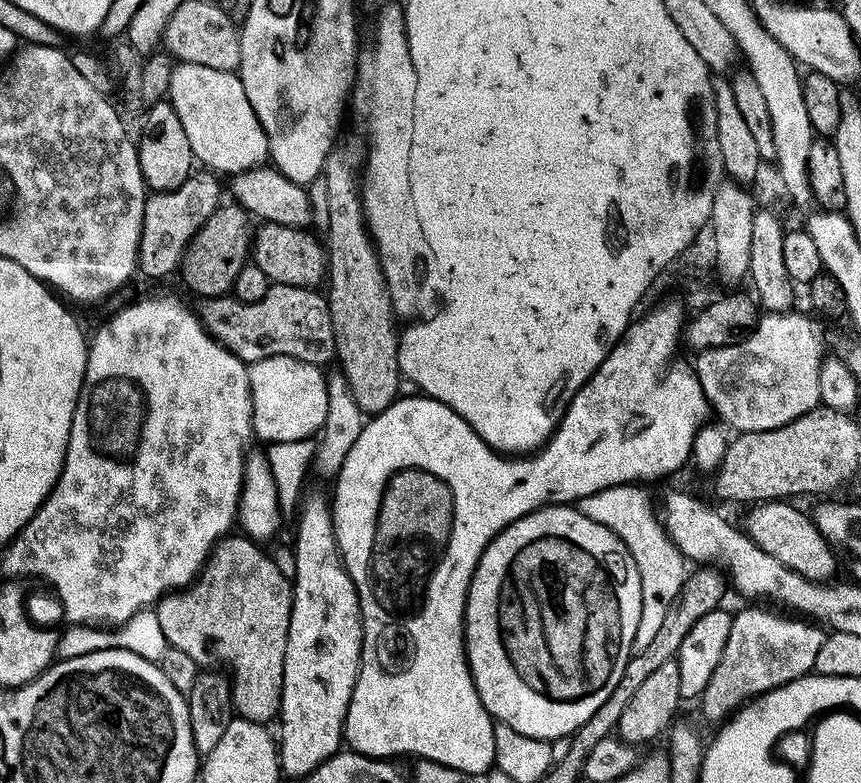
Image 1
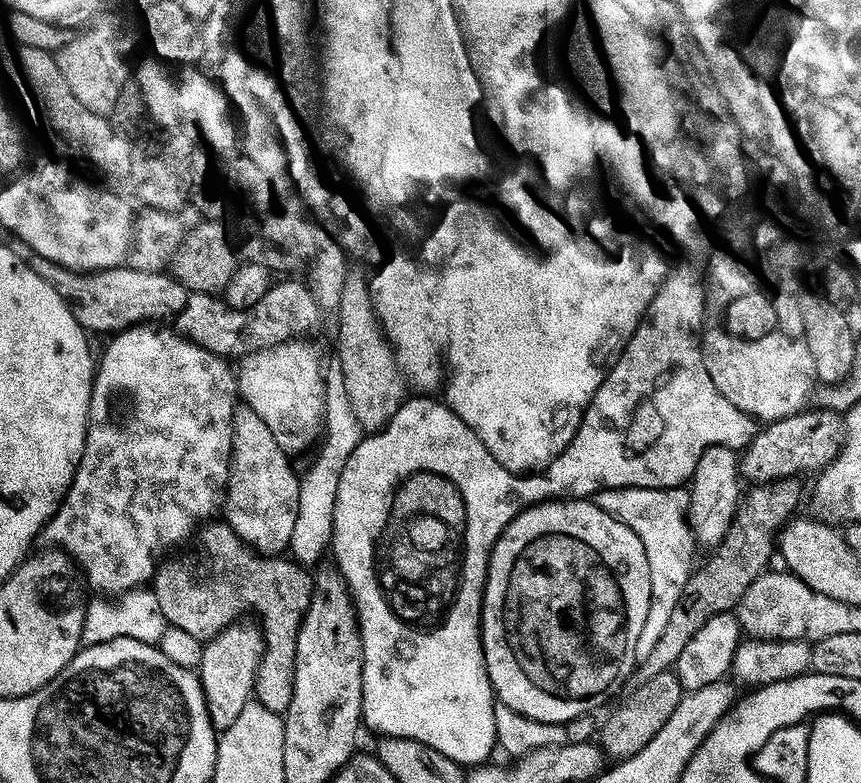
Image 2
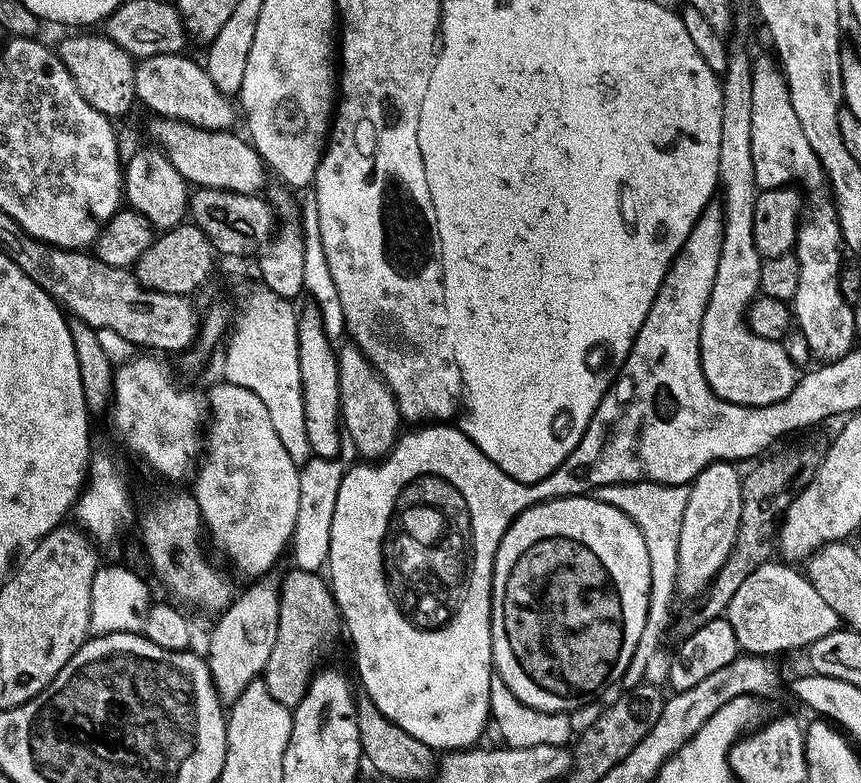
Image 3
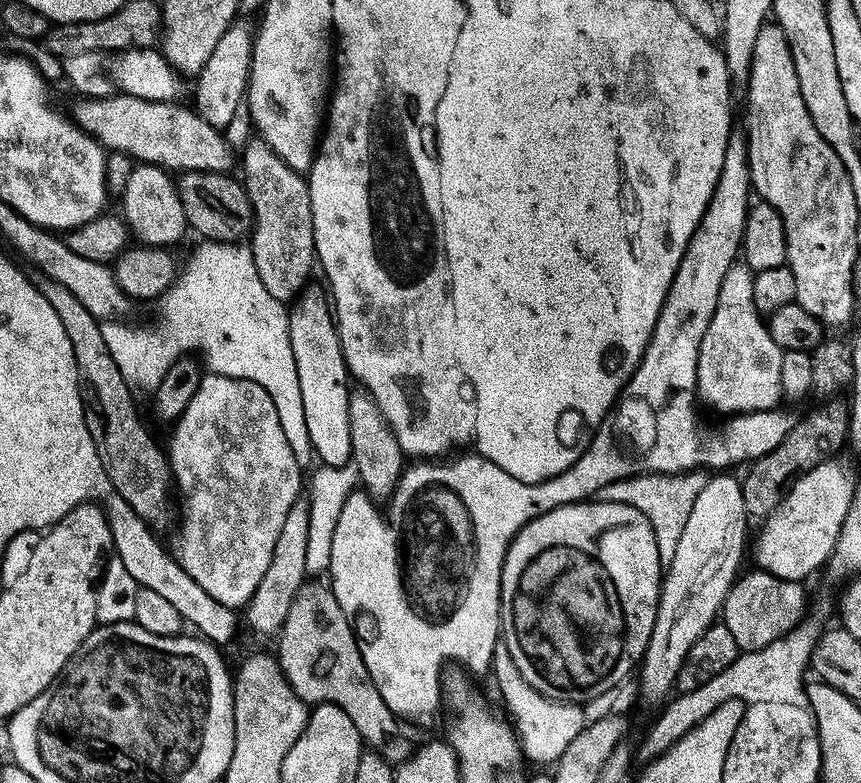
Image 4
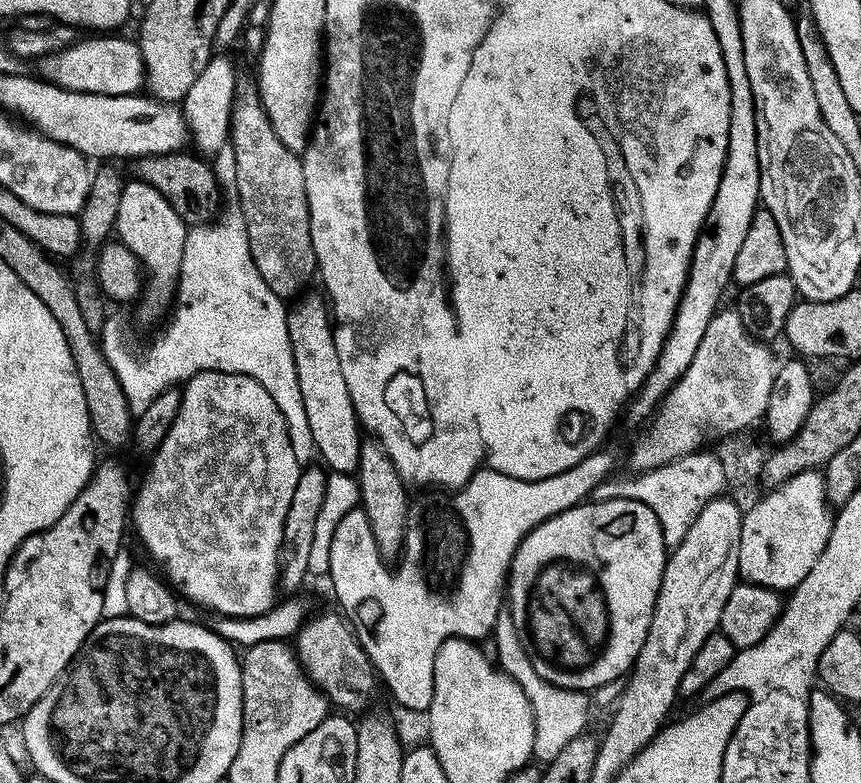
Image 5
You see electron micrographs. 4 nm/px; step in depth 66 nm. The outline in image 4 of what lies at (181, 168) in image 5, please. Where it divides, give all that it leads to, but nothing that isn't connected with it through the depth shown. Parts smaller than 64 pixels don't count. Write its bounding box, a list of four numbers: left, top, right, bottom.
[176,172,252,242]

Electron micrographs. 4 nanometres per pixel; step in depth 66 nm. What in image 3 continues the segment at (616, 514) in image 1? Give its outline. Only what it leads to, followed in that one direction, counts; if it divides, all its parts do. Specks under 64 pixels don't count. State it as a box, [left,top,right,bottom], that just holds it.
[597,480,688,689]

